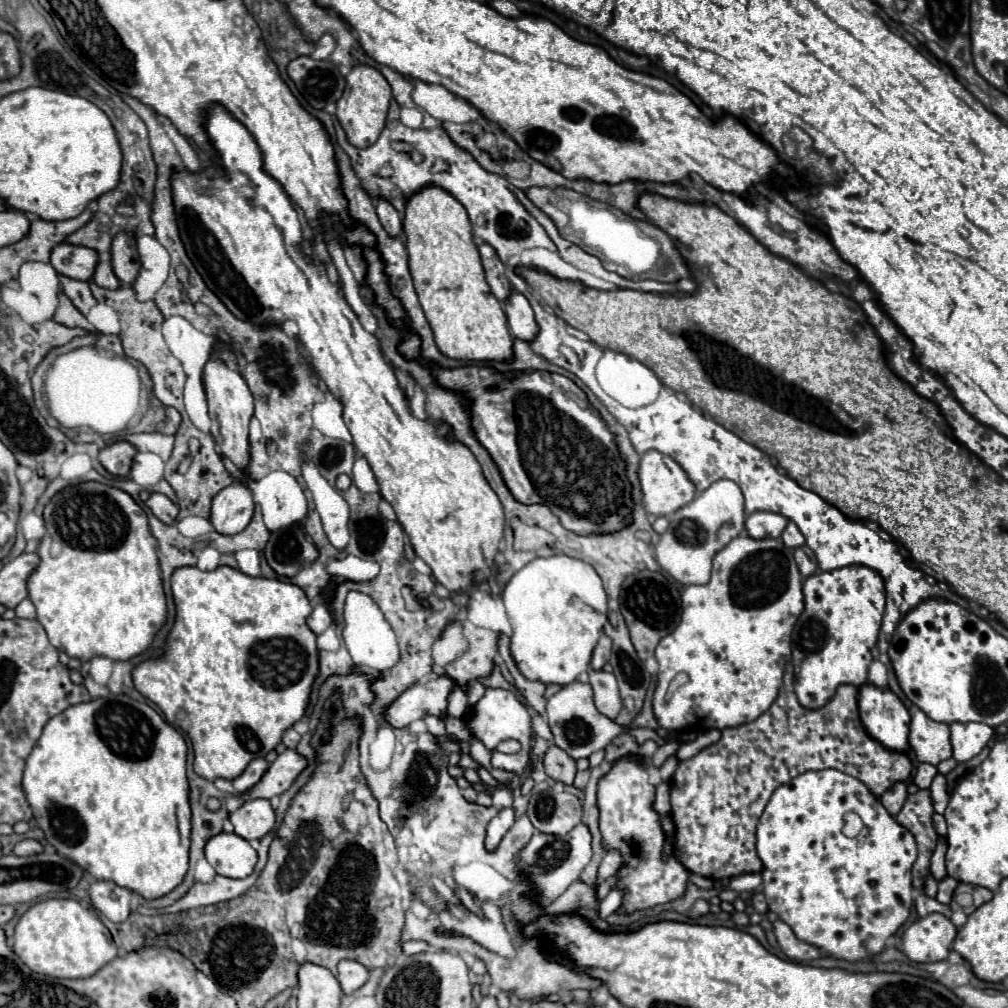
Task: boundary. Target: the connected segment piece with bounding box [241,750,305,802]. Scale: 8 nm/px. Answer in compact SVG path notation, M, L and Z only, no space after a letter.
M285 750L275 758L275 762L271 762L261 780L253 788L241 794L243 802L283 794L303 768L305 768L305 758L301 758L295 750Z

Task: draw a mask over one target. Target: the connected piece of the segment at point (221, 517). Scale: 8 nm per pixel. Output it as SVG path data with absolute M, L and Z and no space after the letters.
M245 484L223 488L211 502L211 524L219 534L241 532L253 516L251 492Z

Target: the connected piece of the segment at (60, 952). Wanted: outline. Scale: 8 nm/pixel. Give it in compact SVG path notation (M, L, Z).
M49 898L31 906L15 926L13 952L33 972L53 978L87 978L117 956L115 942L103 922L77 900Z

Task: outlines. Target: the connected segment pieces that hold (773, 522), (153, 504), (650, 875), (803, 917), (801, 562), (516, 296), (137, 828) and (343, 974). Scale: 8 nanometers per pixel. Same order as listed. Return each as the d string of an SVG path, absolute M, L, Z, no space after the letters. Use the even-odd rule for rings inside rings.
M753 512L745 520L747 534L753 538L765 538L765 536L779 538L785 526L787 526L787 518L775 512Z
M151 494L151 498L149 498L145 504L153 510L153 514L155 514L163 524L167 524L167 526L175 524L175 520L177 520L177 516L179 516L179 508L177 508L177 504L173 504L167 496Z
M623 758L623 760L619 760L613 766L613 770L599 780L599 790L597 790L597 804L599 804L599 812L601 812L599 828L601 828L601 834L603 834L603 844L607 848L619 848L621 854L625 856L625 862L617 872L619 878L621 878L617 886L627 890L627 894L623 898L623 906L621 906L621 910L627 910L627 912L643 910L643 908L651 908L655 904L671 902L671 900L679 898L685 892L685 886L687 886L687 870L673 856L667 862L661 860L663 830L659 826L659 814L651 808L653 796L655 796L655 788L647 782L647 770L645 770L645 766L641 764L639 758L633 758L633 760ZM631 854L635 854L639 858L637 864L633 862Z
M819 770L819 772L805 772L797 778L793 778L791 782L779 786L769 804L765 806L761 818L759 818L759 824L757 824L757 854L763 862L763 870L761 870L761 876L763 876L763 894L767 898L767 904L769 904L769 910L775 912L785 924L789 924L795 932L795 936L799 940L805 940L807 944L813 944L815 948L819 948L821 952L825 952L827 956L833 956L837 960L847 960L847 962L859 962L859 960L871 960L873 956L881 954L885 948L887 948L887 940L905 924L905 920L909 918L909 912L911 912L911 906L913 906L913 880L911 880L911 868L913 868L913 862L917 858L917 846L915 846L915 838L913 834L903 828L881 804L881 800L871 794L869 788L865 788L865 784L861 784L857 778L845 774L845 772L839 772L839 770ZM847 812L857 812L863 820L863 830L859 832L857 838L845 838L841 828L843 828L843 816Z
M807 544L795 548L795 562L797 562L797 566L799 566L799 572L801 572L805 578L817 572L815 554L813 554L813 550L811 550Z
M513 290L503 304L503 310L507 314L511 336L531 342L533 336L537 334L537 324L533 320L533 310L529 300L521 292Z
M111 694L69 706L45 724L27 758L23 790L37 826L61 856L77 862L97 880L111 880L151 900L171 892L187 874L191 810L185 760L183 736L157 710L125 694Z
M341 960L337 980L341 984L343 994L353 994L357 988L361 988L369 978L369 972L363 964L357 964L355 960Z

